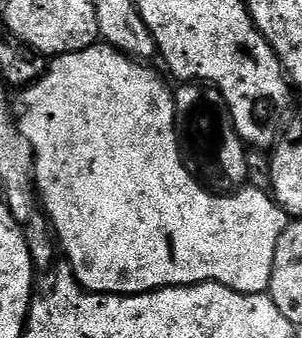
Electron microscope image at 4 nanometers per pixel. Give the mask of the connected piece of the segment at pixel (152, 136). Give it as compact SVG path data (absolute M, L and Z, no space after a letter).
M95 44L80 52L57 55L56 60L49 63L45 76L33 86L25 87L24 94L26 118L24 114L24 125L21 129L24 136L28 136L28 144L34 149L34 179L38 185L38 196L57 241L63 247L82 246L80 281L84 289L91 290L93 294L148 294L151 290L165 290L168 286L197 286L199 282L219 282L241 294L264 294L269 291L278 239L274 236L265 238L262 233L280 235L284 228L284 224L278 222L277 209L266 214L266 205L271 205L272 202L271 195L265 190L242 188L234 192L231 198L217 198L206 191L203 183L199 182L182 162L178 137L174 131L175 95L170 95L165 80L150 64L129 58L105 44Z

